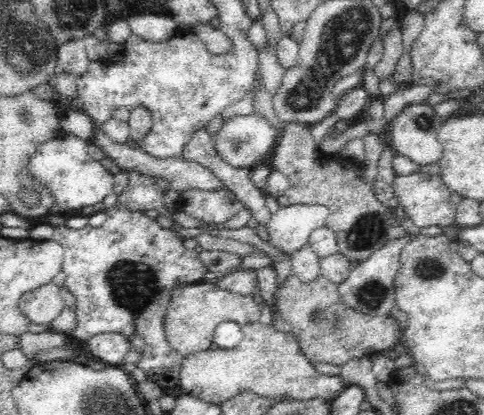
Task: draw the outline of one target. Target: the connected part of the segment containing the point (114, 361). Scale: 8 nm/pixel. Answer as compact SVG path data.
M120 333L96 335L88 339L86 345L88 345L88 351L92 353L92 359L106 361L110 365L118 365L130 353L130 345Z

